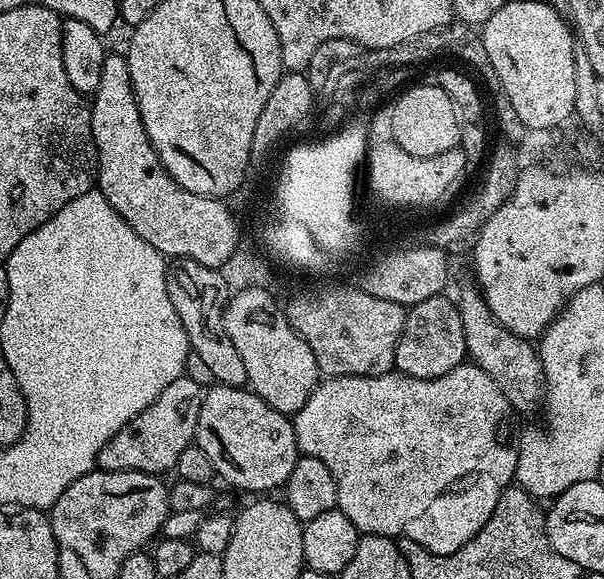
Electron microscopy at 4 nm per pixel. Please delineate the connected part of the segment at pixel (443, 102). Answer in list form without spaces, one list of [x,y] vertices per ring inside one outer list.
[[[426,82],[415,84],[406,87],[393,100],[395,104],[393,143],[407,150],[407,154],[415,154],[415,158],[435,158],[435,154],[443,154],[460,145],[460,122],[455,118],[451,100],[439,86]]]

